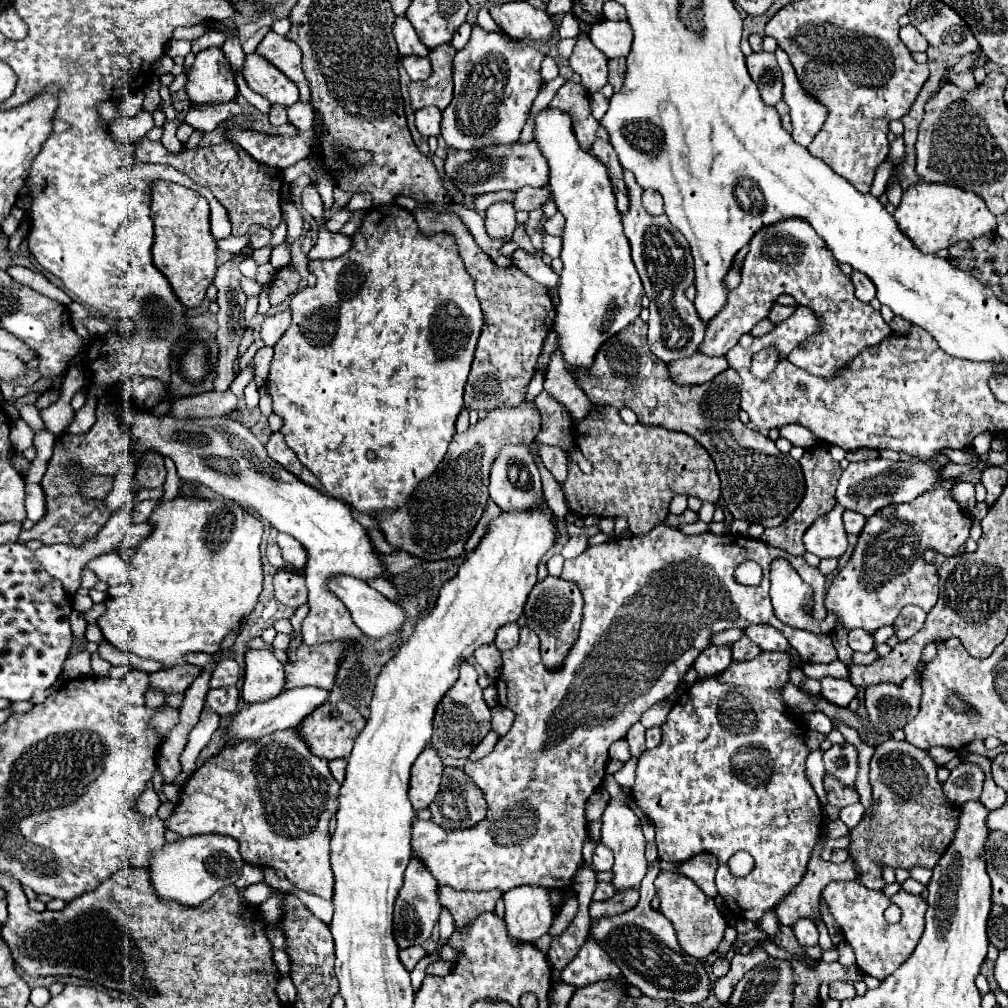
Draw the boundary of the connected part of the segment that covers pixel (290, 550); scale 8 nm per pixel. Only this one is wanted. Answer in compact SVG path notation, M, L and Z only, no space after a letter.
M278 534L278 546L282 550L282 556L296 568L302 568L308 562L308 552L296 538L292 538L288 534Z

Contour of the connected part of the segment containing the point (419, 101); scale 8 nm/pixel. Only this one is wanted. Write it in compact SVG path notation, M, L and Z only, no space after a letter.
M440 44L430 50L432 76L424 82L410 82L410 106L414 110L436 106L444 110L452 100L452 60L456 48L452 44Z

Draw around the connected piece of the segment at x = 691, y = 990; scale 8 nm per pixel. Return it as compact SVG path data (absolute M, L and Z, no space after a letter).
M660 860L648 864L648 872L642 880L646 892L642 892L638 906L624 914L602 916L592 920L588 938L596 940L608 952L608 956L622 968L624 980L630 986L642 990L642 994L676 1004L700 1004L708 998L712 990L712 980L704 962L688 956L678 946L672 924L660 912L650 908L650 900L656 894L652 882L656 880L658 872L660 872Z

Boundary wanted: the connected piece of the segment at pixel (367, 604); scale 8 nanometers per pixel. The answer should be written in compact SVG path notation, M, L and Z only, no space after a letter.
M336 574L336 576L332 576L332 578L328 580L326 586L328 586L328 590L348 608L348 612L350 612L354 624L356 624L364 634L368 634L368 636L372 636L372 638L378 638L378 640L380 640L380 638L392 634L392 632L398 632L398 630L402 628L402 622L406 620L404 610L402 610L398 604L390 602L386 596L382 596L380 592L376 592L374 588L370 588L364 580L358 580L358 578L354 578L354 576L346 576L346 574Z

